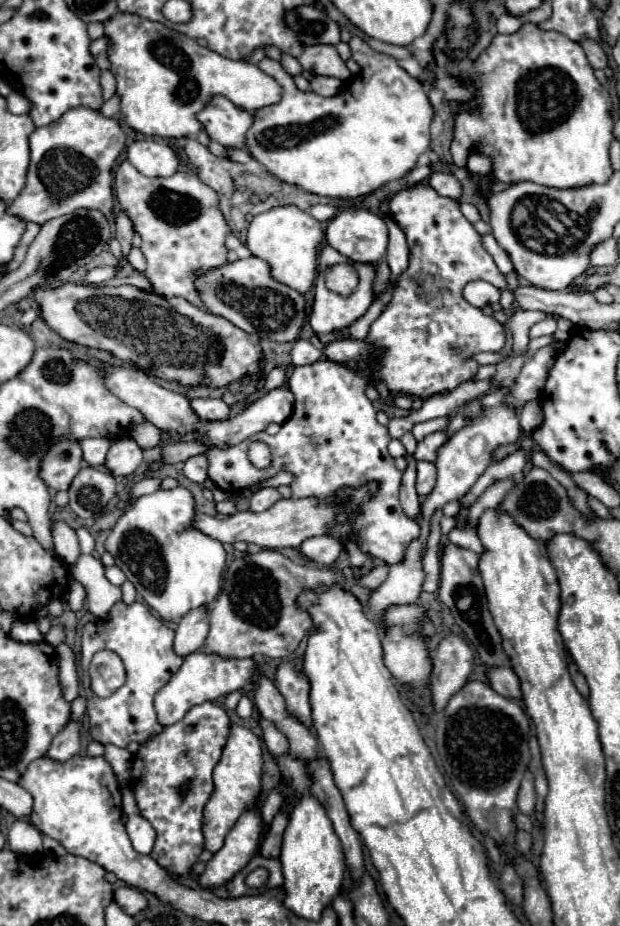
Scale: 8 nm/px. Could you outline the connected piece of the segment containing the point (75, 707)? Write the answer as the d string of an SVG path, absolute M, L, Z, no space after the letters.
M77 697L75 701L71 701L71 719L69 723L55 735L47 757L55 759L55 761L67 761L71 759L75 753L79 753L79 745L81 745L81 729L83 729L83 715L87 709L87 699L85 697Z

